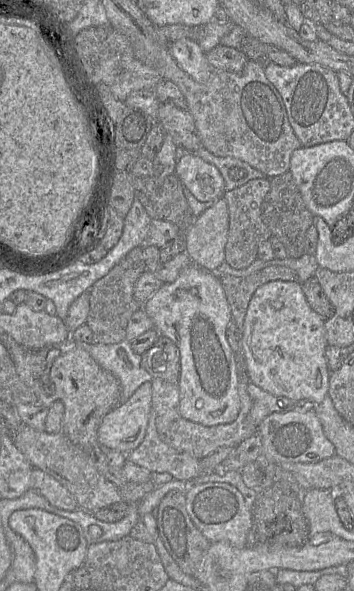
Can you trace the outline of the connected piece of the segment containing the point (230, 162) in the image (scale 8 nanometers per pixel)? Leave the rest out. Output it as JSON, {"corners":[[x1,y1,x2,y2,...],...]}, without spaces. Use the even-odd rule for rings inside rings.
{"corners":[[204,147,193,153,219,170,224,179,226,191,238,188,252,179,266,177,262,172,240,159,215,156]]}

